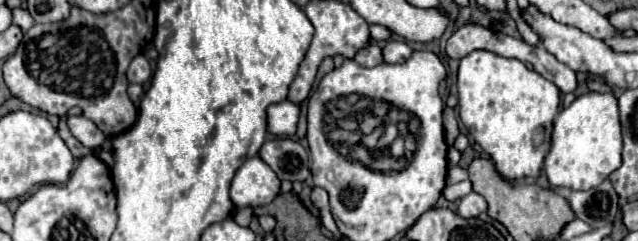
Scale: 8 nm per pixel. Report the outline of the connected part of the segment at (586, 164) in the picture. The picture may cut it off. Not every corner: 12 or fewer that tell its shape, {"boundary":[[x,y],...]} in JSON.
{"boundary":[[613,93],[565,107],[545,157],[551,185],[591,189],[621,167]]}

